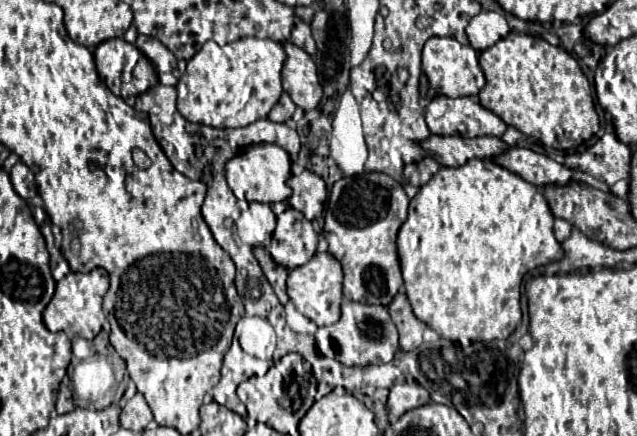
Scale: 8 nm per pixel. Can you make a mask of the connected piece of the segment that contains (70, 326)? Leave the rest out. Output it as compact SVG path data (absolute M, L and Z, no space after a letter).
M93 269L89 273L69 273L57 283L55 295L47 305L47 309L43 311L43 321L47 329L53 333L55 331L73 333L91 341L101 331L101 325L105 321L105 313L101 305L107 289L109 289L109 275L105 269Z

